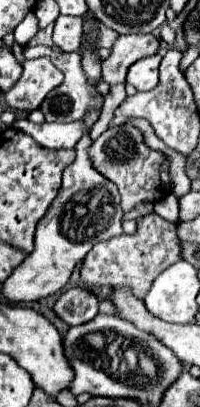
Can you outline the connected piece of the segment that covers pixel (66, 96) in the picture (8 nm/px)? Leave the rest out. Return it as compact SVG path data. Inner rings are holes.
M36 45L36 47L24 47L24 57L26 59L34 59L34 57L48 57L52 59L52 63L64 73L64 81L52 89L48 93L48 97L44 99L44 103L40 105L40 111L44 113L46 121L64 121L64 123L72 123L72 121L78 121L82 119L84 111L96 103L92 101L92 91L88 87L88 81L84 79L84 71L80 67L80 53L62 53L62 51L54 51L52 47L46 47L46 45Z

